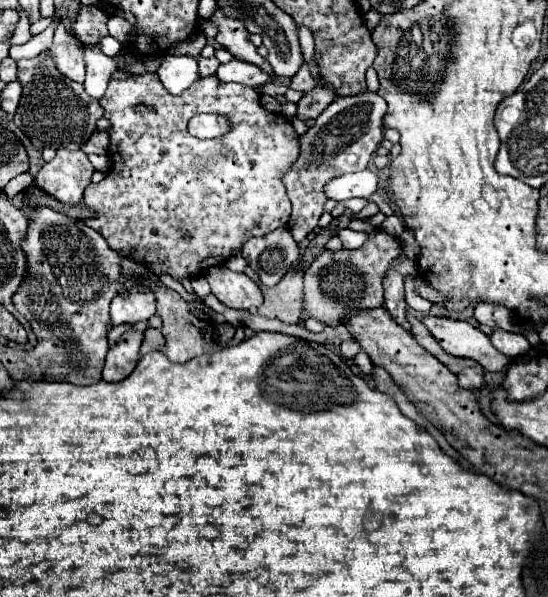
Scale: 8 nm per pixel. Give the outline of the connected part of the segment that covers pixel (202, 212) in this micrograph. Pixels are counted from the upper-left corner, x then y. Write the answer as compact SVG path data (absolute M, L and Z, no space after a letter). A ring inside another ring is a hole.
M145 72L145 74L137 74L137 76L127 76L123 80L117 80L117 78L111 78L109 82L109 88L105 92L105 96L99 100L99 104L103 106L105 110L105 118L111 122L109 126L109 158L111 158L111 170L105 174L105 178L99 182L99 184L89 184L85 188L85 194L83 194L83 202L97 212L97 218L95 220L85 220L85 224L93 230L97 230L99 234L103 234L103 238L109 242L109 246L113 246L113 250L121 252L123 256L127 258L133 258L133 260L145 260L147 262L147 268L151 268L155 274L171 274L175 280L181 280L181 278L191 278L195 274L201 274L205 272L205 268L211 268L211 266L219 266L219 264L225 264L225 262L205 262L207 258L217 258L217 260L227 260L231 256L237 256L241 252L241 246L249 240L249 238L255 238L255 236L263 236L271 230L277 230L279 226L285 226L289 216L291 216L291 202L287 198L287 192L285 192L285 186L281 182L283 174L291 168L291 164L297 162L299 158L299 134L293 130L293 124L291 120L285 120L281 114L271 114L267 112L261 102L259 102L259 92L251 86L245 86L245 84L235 84L235 82L229 82L229 84L221 84L217 76L205 76L205 78L199 78L197 82L193 82L183 94L179 96L173 96L169 94L159 76L157 74L151 74L151 72ZM135 106L147 106L149 110L145 112L137 112ZM191 110L215 110L215 114L219 116L225 116L231 124L231 130L221 136L221 138L215 138L215 140L199 140L195 136L191 136L187 132L187 122L191 120Z

